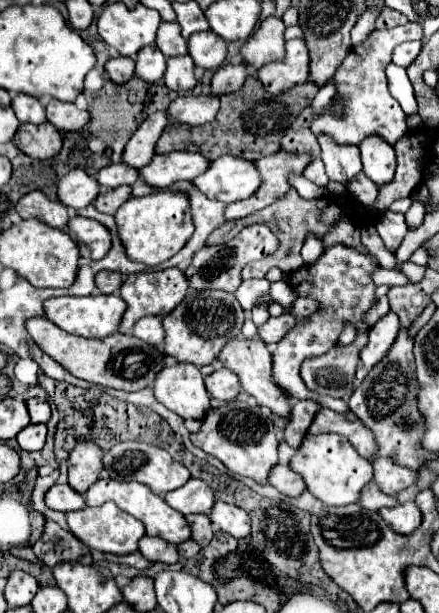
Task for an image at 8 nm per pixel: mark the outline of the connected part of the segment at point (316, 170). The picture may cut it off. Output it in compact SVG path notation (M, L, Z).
M315 158L315 160L307 166L307 170L303 172L303 176L305 176L307 180L311 180L313 184L317 184L317 186L327 186L327 184L329 184L329 178L327 178L327 174L325 174L323 162L321 162L319 158Z

